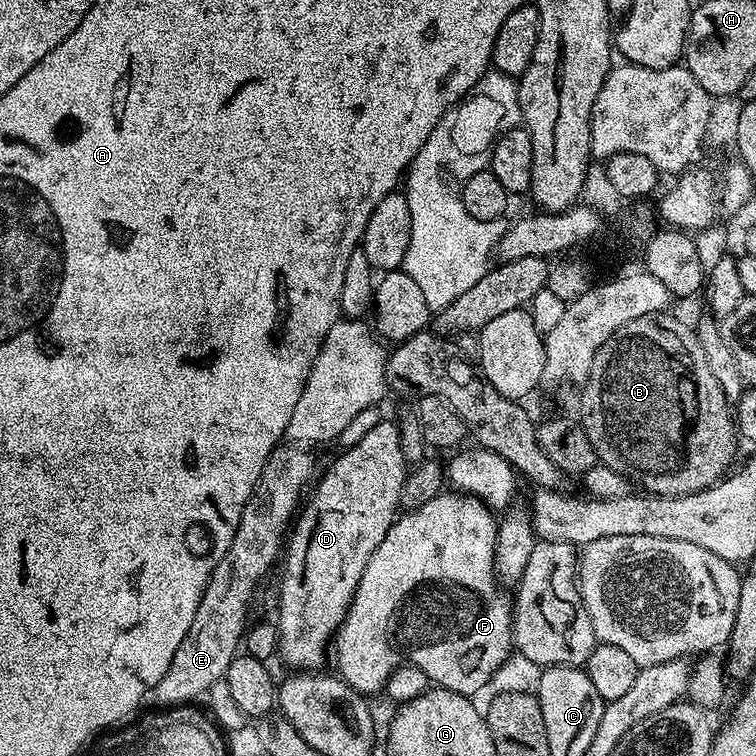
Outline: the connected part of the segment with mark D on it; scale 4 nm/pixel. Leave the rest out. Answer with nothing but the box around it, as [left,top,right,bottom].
[274,418,406,670]

